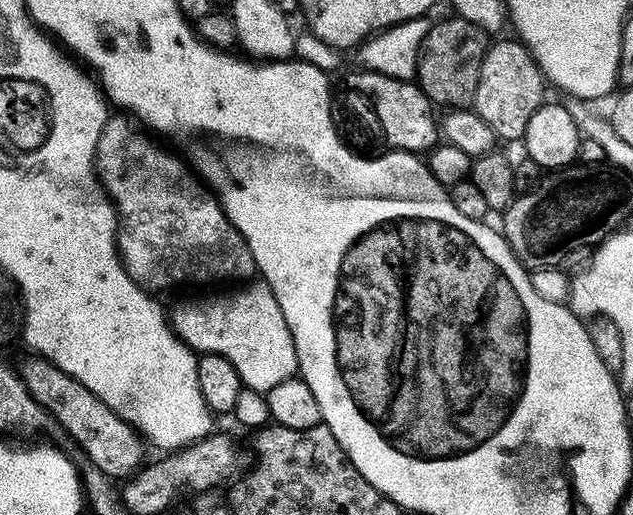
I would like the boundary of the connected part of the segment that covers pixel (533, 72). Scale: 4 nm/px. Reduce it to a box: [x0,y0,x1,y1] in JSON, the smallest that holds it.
[472,40,546,142]

